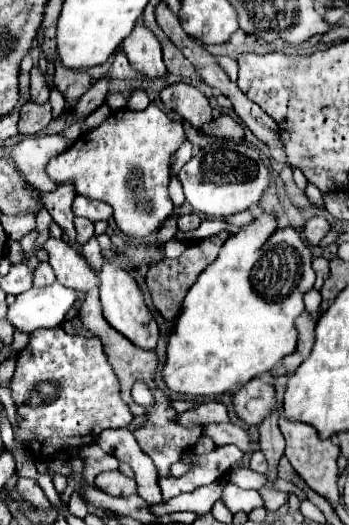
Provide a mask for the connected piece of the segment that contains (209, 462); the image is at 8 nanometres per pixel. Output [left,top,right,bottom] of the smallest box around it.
[158,445,242,503]

